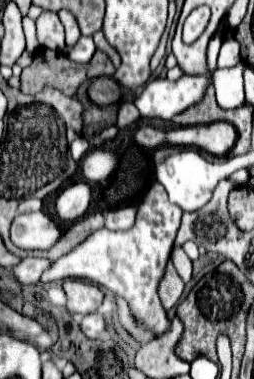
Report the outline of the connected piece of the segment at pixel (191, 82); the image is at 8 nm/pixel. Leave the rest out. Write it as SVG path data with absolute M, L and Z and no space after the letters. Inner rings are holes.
M217 30L215 35L210 39L207 47L207 73L203 75L181 75L177 81L171 81L167 78L155 78L151 79L145 89L141 91L141 95L135 99L135 105L141 113L141 117L147 117L147 119L163 119L163 121L169 121L173 115L179 115L183 113L185 109L197 105L197 101L201 101L201 97L205 97L205 89L209 85L213 85L213 73L217 69L217 58L220 47L223 42L223 33L225 30Z

